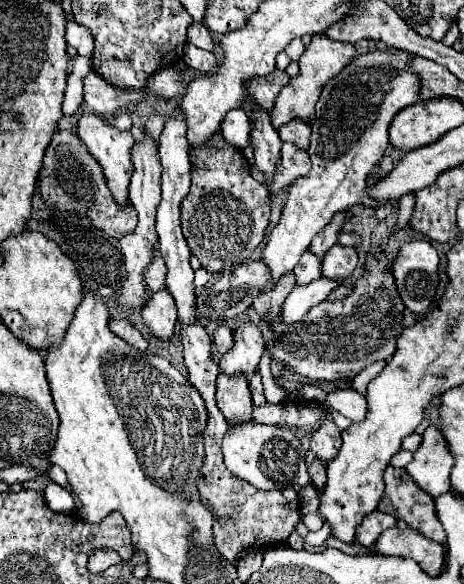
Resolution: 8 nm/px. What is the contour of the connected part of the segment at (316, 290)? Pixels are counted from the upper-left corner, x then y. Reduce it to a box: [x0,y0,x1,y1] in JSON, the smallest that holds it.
[283,277,341,325]

